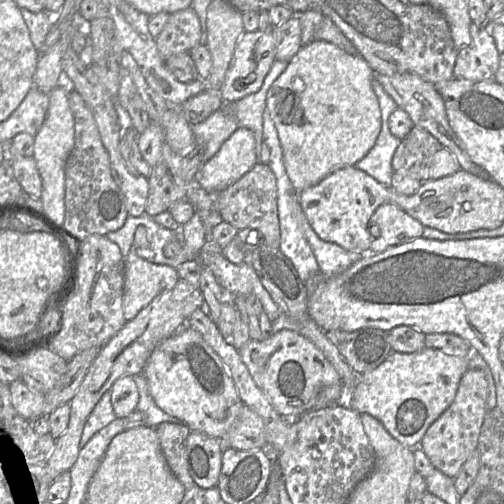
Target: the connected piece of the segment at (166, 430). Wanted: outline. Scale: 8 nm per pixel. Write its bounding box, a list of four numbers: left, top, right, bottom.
[154,422,197,490]

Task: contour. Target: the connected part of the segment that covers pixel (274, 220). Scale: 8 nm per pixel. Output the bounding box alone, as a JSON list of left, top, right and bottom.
[217,161,281,248]

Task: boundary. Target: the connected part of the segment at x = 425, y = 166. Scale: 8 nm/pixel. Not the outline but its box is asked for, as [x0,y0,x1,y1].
[392,125,441,182]

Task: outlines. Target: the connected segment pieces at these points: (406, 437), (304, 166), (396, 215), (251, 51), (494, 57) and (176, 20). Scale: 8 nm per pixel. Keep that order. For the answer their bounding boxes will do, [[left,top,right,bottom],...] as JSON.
[[341,349,469,448],[266,40,382,194],[368,203,424,253],[221,30,276,102],[454,25,500,82],[155,6,201,60]]

